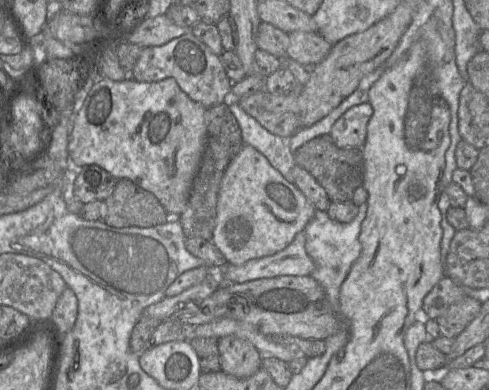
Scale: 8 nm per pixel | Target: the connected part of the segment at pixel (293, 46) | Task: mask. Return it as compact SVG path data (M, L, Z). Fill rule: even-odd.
M295 31L289 33L286 56L302 64L316 65L329 54L332 46L317 32Z

